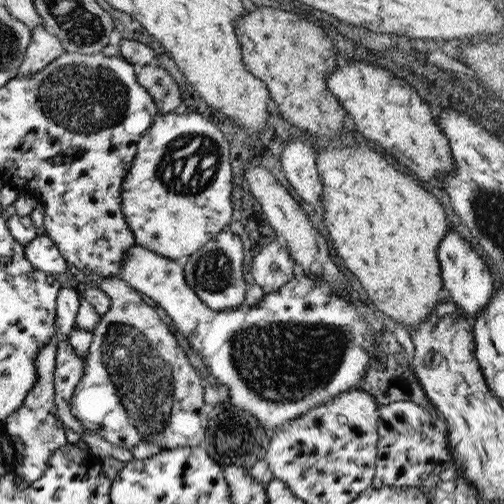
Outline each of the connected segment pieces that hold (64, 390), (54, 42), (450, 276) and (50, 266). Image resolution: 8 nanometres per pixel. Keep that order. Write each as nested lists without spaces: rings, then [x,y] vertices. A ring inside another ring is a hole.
[[[67,340],[56,342],[57,352],[55,352],[54,369],[52,385],[54,388],[54,415],[64,428],[69,428],[79,434],[93,433],[83,428],[81,424],[75,420],[75,417],[70,413],[69,401],[72,397],[72,392],[77,386],[83,367],[86,364],[85,358],[79,358],[73,352],[72,344]]]
[[[37,25],[31,32],[30,44],[25,50],[23,61],[16,69],[14,76],[17,78],[29,78],[29,75],[41,71],[47,64],[56,60],[63,52],[60,40],[48,31],[44,25]]]
[[[447,228],[447,232],[441,237],[436,248],[436,255],[440,264],[443,292],[450,296],[450,299],[466,316],[467,321],[472,323],[476,314],[490,299],[495,288],[488,266],[477,253],[473,252],[469,243],[463,240],[453,228],[451,230]]]
[[[37,235],[22,247],[24,257],[39,270],[52,276],[74,276],[72,267],[59,254],[57,247],[47,235]]]

